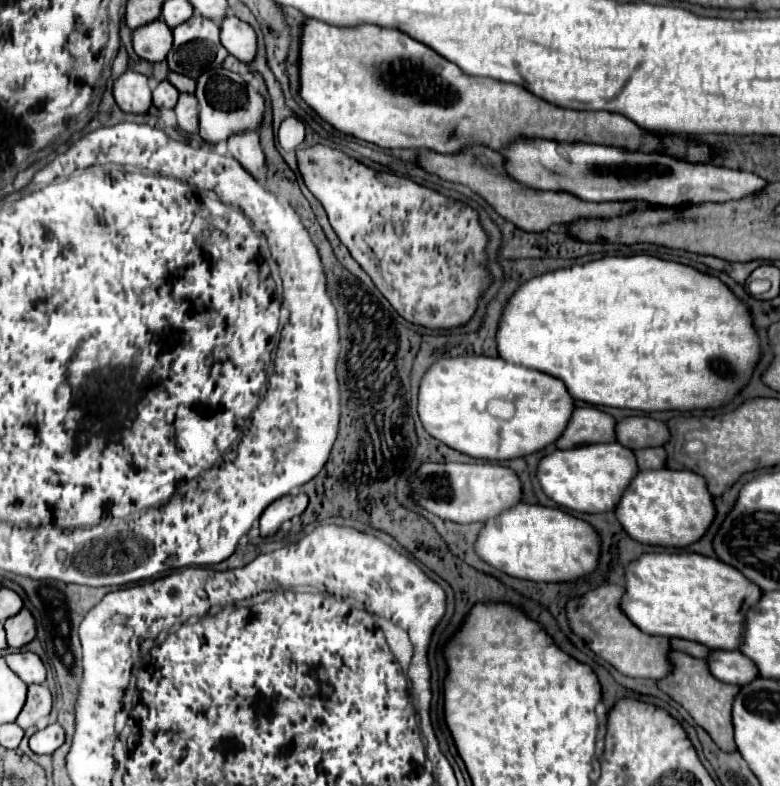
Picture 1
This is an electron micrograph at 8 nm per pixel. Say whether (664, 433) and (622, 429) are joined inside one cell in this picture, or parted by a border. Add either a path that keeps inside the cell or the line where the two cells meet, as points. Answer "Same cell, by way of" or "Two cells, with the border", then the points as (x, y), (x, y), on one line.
Same cell, by way of (643, 432)

